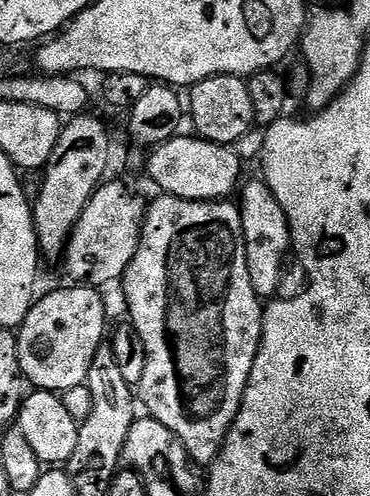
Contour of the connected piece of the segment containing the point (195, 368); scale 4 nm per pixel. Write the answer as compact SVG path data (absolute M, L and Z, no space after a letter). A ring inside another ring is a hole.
M157 195L154 201L148 202L145 210L145 222L141 228L141 242L135 251L135 259L127 267L123 278L125 285L125 301L129 304L128 320L139 331L139 339L143 339L143 347L147 351L147 367L143 367L143 379L139 386L139 401L145 404L144 412L163 423L180 439L194 466L212 466L225 446L225 436L229 433L237 412L241 409L241 400L247 387L247 379L251 375L251 367L255 363L255 355L261 346L261 318L263 301L258 297L255 287L251 287L251 271L247 267L247 251L243 239L240 208L232 200L220 201L188 201L168 195Z

